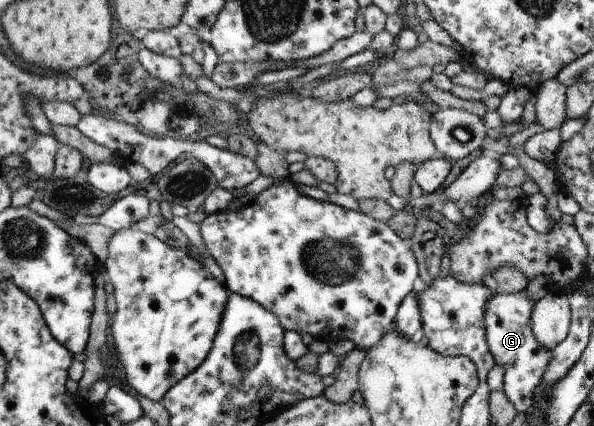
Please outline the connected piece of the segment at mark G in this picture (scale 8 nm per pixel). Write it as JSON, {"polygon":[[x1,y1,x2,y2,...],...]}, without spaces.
{"polygon":[[526,291,520,293,494,293,492,299,486,305,486,340,490,354,504,369,503,389,506,397,512,401,512,405,518,408,527,408,531,404,531,397,540,379,552,359,550,350,544,349,532,335,530,327,530,315,534,309,534,303]]}

